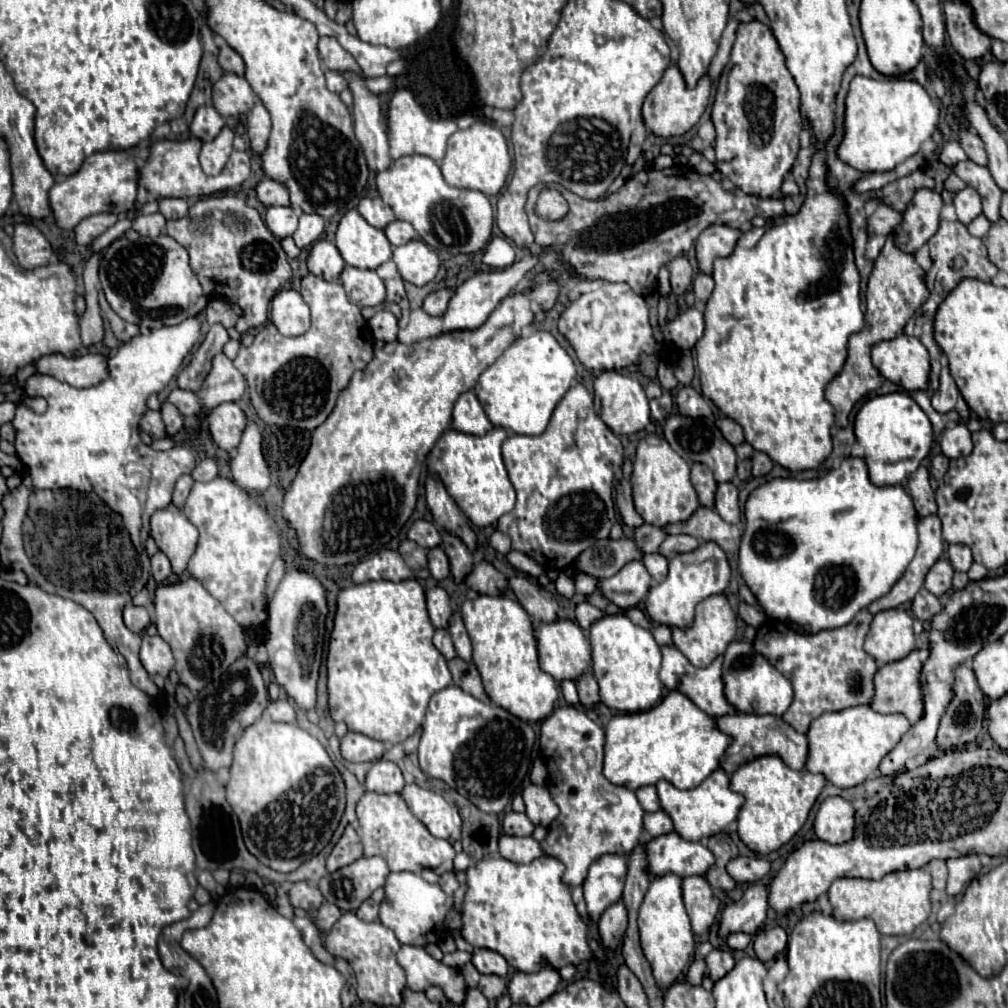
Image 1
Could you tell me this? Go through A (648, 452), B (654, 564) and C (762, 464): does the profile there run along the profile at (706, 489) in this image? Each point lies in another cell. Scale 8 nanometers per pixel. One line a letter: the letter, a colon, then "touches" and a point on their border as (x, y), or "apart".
A: touches (693, 486)
B: apart
C: apart

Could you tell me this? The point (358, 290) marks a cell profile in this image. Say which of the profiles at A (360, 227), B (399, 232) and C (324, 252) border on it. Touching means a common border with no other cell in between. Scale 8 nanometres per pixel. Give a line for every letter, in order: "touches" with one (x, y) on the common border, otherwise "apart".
A: touches (358, 267)
B: apart
C: touches (340, 271)

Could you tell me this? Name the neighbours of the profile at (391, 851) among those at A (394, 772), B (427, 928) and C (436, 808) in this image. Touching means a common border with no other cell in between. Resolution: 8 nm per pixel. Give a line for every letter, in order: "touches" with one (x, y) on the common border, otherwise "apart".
A: touches (383, 793)
B: touches (404, 870)
C: touches (422, 822)

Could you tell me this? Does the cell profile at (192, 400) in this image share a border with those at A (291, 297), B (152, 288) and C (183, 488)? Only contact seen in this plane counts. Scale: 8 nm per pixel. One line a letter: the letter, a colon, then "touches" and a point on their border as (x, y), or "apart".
A: apart
B: apart
C: apart

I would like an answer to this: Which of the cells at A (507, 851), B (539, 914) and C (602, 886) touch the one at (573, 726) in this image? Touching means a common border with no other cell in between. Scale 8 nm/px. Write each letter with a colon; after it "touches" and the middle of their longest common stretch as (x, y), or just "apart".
A: touches (541, 848)
B: touches (564, 868)
C: touches (599, 858)

